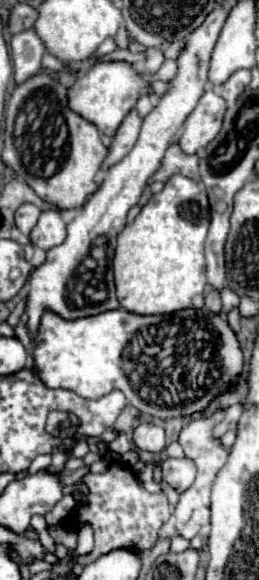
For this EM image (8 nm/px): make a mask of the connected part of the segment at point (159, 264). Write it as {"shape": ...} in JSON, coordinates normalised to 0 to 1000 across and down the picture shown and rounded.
{"shape":[[[668,302],[622,333],[598,333],[575,350],[544,360],[506,388],[490,388],[452,409],[452,429],[436,443],[452,516],[467,529],[521,543],[629,543],[676,540],[737,529],[737,516],[784,505],[799,491],[792,471],[792,433],[784,419],[807,395],[807,350],[799,333],[776,316],[714,305]]]}

